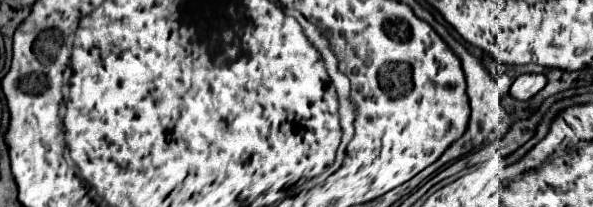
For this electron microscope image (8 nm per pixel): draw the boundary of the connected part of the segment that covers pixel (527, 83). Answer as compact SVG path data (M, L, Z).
M524 73L520 77L516 77L516 81L510 87L510 95L518 101L528 101L530 97L534 97L544 85L546 85L546 75L542 73Z

